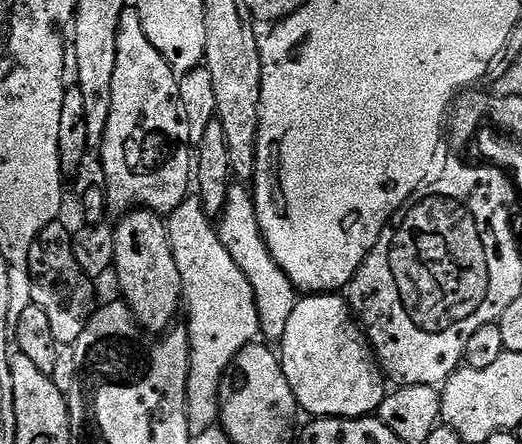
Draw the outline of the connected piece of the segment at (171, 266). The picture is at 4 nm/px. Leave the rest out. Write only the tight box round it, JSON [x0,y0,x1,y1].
[114,209,183,330]

